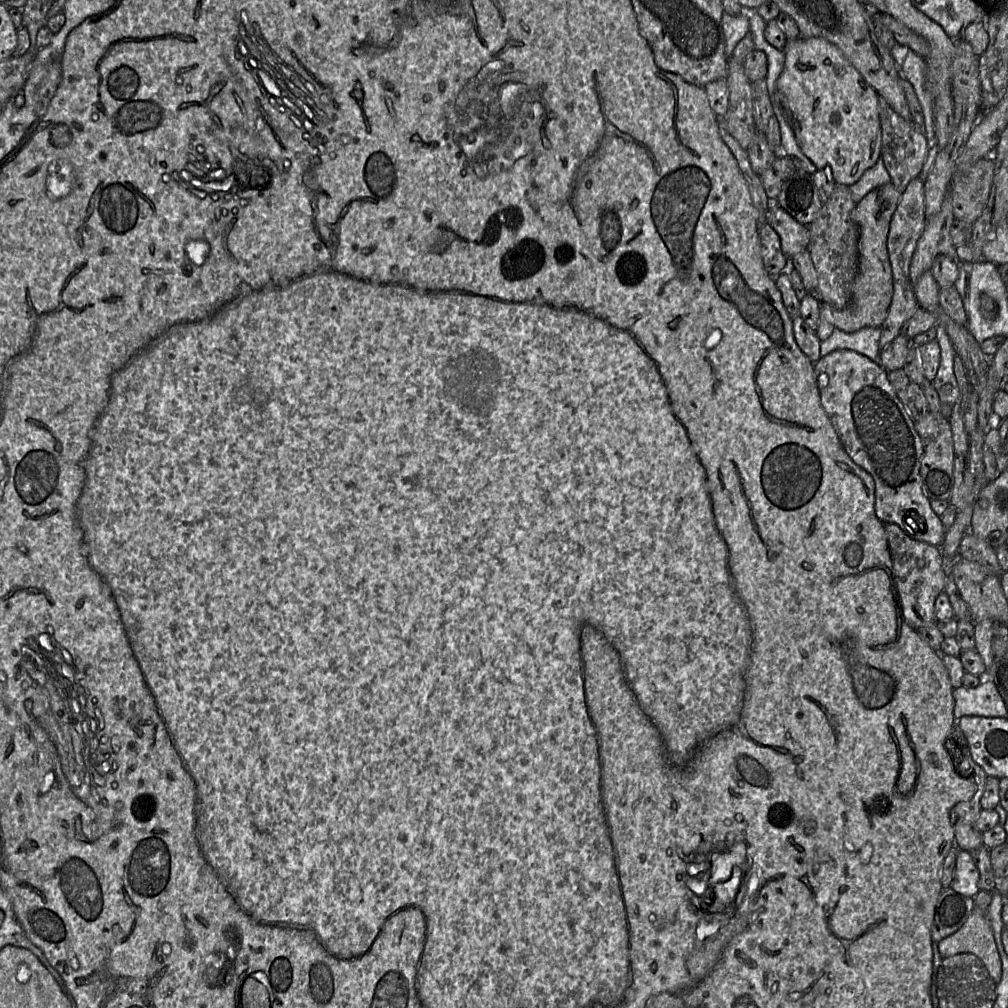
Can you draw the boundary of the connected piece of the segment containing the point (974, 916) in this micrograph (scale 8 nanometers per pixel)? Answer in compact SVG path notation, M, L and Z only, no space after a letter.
M975 906L962 927L939 941L937 946L942 959L960 953L976 955L984 963L994 982L998 984L1002 976L1002 963L985 911Z

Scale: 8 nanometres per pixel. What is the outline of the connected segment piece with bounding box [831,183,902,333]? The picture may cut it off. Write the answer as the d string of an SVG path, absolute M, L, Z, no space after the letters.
M888 183L869 192L851 212L851 219L858 225L860 233L858 271L849 305L840 310L831 308L831 323L839 330L853 333L865 327L881 328L887 318L894 293L887 240L890 222L901 197L902 192Z

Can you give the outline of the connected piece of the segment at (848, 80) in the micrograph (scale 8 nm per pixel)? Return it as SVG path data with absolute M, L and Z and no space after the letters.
M824 38L787 41L783 53L785 63L774 96L796 143L815 167L829 172L837 184L855 184L881 158L877 92L842 52Z

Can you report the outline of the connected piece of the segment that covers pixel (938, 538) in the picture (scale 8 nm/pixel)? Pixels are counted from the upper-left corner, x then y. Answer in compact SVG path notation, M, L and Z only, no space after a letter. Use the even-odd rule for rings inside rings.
M841 349L841 350L835 350L829 354L827 354L824 357L821 357L816 363L814 363L814 374L815 374L815 381L816 385L819 391L819 396L820 396L820 401L821 405L826 412L827 416L829 417L831 424L833 425L840 442L848 454L848 456L851 458L851 460L864 469L866 472L868 472L875 484L875 514L877 518L882 522L882 523L894 523L898 525L902 530L904 530L908 536L913 539L917 540L920 542L925 542L928 543L932 546L935 547L941 547L944 538L945 538L945 533L947 530L945 530L940 516L936 515L935 512L932 510L930 506L930 500L926 497L926 495L923 492L922 489L922 479L920 475L920 466L921 466L921 459L923 456L923 445L921 442L921 439L915 429L914 426L914 421L910 417L908 411L906 410L905 406L897 396L892 384L890 383L888 379L888 371L886 371L879 363L879 361L873 361L867 358L866 356L863 356L855 351L852 350L846 350L846 349ZM920 519L920 522L925 523L926 528L925 531L921 531L918 527L916 529L914 525L914 521Z

